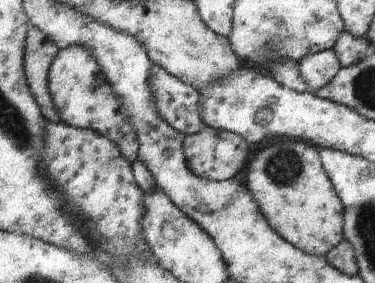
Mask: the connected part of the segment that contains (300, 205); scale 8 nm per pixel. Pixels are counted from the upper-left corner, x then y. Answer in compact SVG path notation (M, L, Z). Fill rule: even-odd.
M280 141L261 148L250 159L243 179L270 227L280 237L304 253L325 257L345 237L343 205L320 161L317 146L304 141Z

